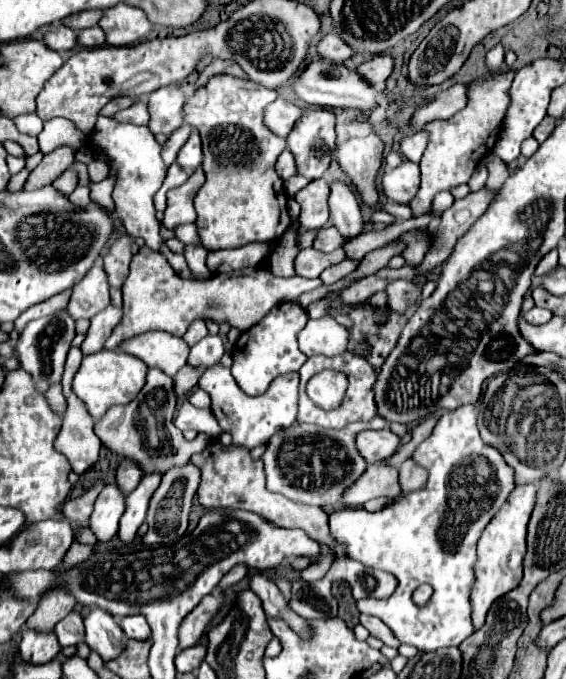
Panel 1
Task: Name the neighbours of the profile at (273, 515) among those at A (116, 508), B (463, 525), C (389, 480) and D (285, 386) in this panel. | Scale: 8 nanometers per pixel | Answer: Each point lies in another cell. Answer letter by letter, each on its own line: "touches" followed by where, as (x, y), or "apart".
A: apart
B: touches (332, 537)
C: apart
D: touches (240, 447)

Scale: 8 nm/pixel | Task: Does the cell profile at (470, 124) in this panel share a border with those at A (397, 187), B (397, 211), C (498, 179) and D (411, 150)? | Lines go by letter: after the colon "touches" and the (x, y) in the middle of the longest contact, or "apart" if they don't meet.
A: touches (419, 184)
B: touches (410, 210)
C: touches (484, 157)
D: touches (426, 145)

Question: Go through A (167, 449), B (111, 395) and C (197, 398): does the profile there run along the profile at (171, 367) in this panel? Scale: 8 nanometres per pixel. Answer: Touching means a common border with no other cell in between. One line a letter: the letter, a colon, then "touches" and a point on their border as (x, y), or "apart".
A: touches (162, 371)
B: touches (135, 356)
C: apart

